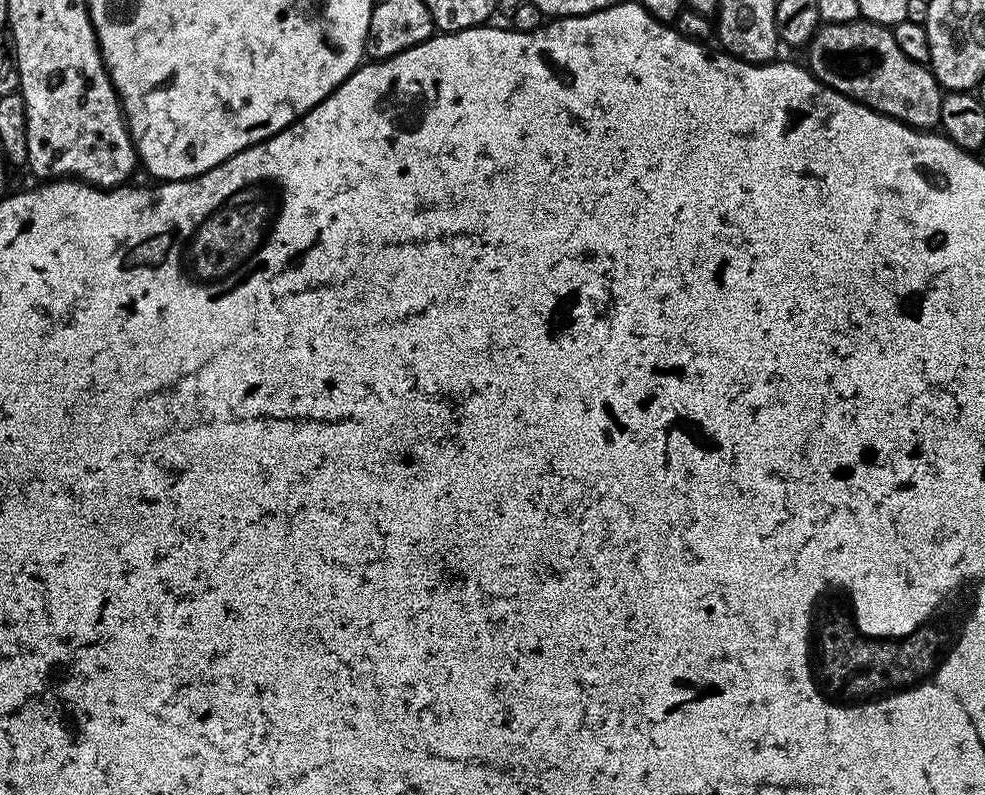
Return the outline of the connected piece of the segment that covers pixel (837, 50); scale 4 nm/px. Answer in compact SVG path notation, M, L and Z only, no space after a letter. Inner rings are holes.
M863 18L851 20L845 24L824 24L808 43L806 55L808 55L808 61L806 61L808 71L821 84L825 84L836 92L841 92L843 96L857 100L860 104L865 104L867 108L872 108L883 116L909 124L911 128L932 130L939 125L942 100L945 95L939 81L936 80L928 64L910 62L910 58L902 54L898 42L894 42L894 34L890 28Z

